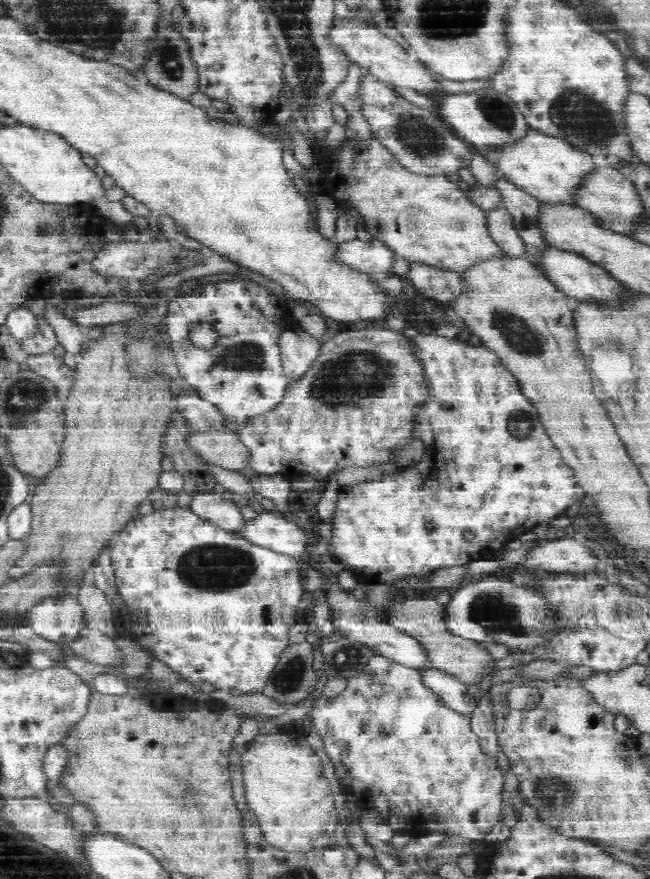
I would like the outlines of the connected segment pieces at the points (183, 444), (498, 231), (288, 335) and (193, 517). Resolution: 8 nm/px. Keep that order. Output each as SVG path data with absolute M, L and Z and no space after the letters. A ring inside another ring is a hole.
M174 410L171 414L171 420L169 422L168 430L165 434L164 445L162 447L163 456L167 456L172 461L174 469L181 472L185 476L185 491L192 494L200 492L206 493L225 493L230 499L236 501L241 507L248 506L250 497L245 495L239 495L238 493L232 493L227 488L216 481L216 474L212 473L211 466L208 462L204 461L204 458L199 456L199 449L196 447L197 438L201 435L200 431L197 431L188 422L187 418L178 411Z
M506 207L488 211L488 223L492 237L508 251L508 256L524 256L526 243L516 231L512 213Z
M297 328L297 331L286 330L283 336L280 338L280 350L283 369L287 379L290 383L295 384L306 376L308 370L312 368L314 362L319 355L320 345L318 344L318 339L314 336L310 336L307 332L304 332Z
M177 505L156 509L152 514L144 514L138 520L128 521L128 524L116 534L116 538L110 545L110 554L111 565L116 575L116 586L126 604L133 610L133 622L129 636L149 648L158 660L168 664L180 675L180 678L188 682L197 684L200 681L207 681L217 688L240 689L245 693L260 692L273 668L276 668L280 654L290 643L288 632L290 632L292 624L296 622L298 604L302 602L302 596L304 596L304 580L300 564L298 564L299 558L252 543L246 537L233 535L216 523L199 517L190 509L190 506Z

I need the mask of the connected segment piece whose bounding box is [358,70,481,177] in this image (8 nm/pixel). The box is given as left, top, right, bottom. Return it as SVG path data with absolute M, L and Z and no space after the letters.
M366 70L358 78L358 102L362 104L360 114L371 130L371 138L412 174L436 177L470 169L481 150L460 137L439 110L427 110L406 100L396 87Z

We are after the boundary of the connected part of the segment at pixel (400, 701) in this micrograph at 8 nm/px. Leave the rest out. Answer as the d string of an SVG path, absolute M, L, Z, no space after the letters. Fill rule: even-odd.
M376 655L373 660L368 662L368 665L356 678L350 678L344 690L332 696L328 696L324 692L321 693L312 702L307 716L310 718L310 724L312 724L314 732L322 738L324 750L330 759L330 764L332 764L332 770L334 770L338 782L346 794L354 797L363 810L376 811L379 816L382 816L388 822L392 830L396 830L396 832L404 832L404 830L420 832L420 830L426 830L429 833L466 835L468 837L482 839L499 822L500 812L502 812L502 806L504 806L506 782L504 772L502 772L502 766L500 766L497 756L484 750L483 743L480 742L480 737L472 731L469 716L459 714L456 710L448 707L443 702L442 697L436 694L432 690L432 687L428 687L424 683L423 672L419 669L404 666L390 658Z

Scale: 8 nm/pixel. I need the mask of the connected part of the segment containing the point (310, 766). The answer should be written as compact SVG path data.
M286 733L258 735L241 751L242 777L246 798L258 814L266 842L301 855L324 850L334 844L338 828L338 808L330 780L324 776L320 757L309 744L288 740Z

